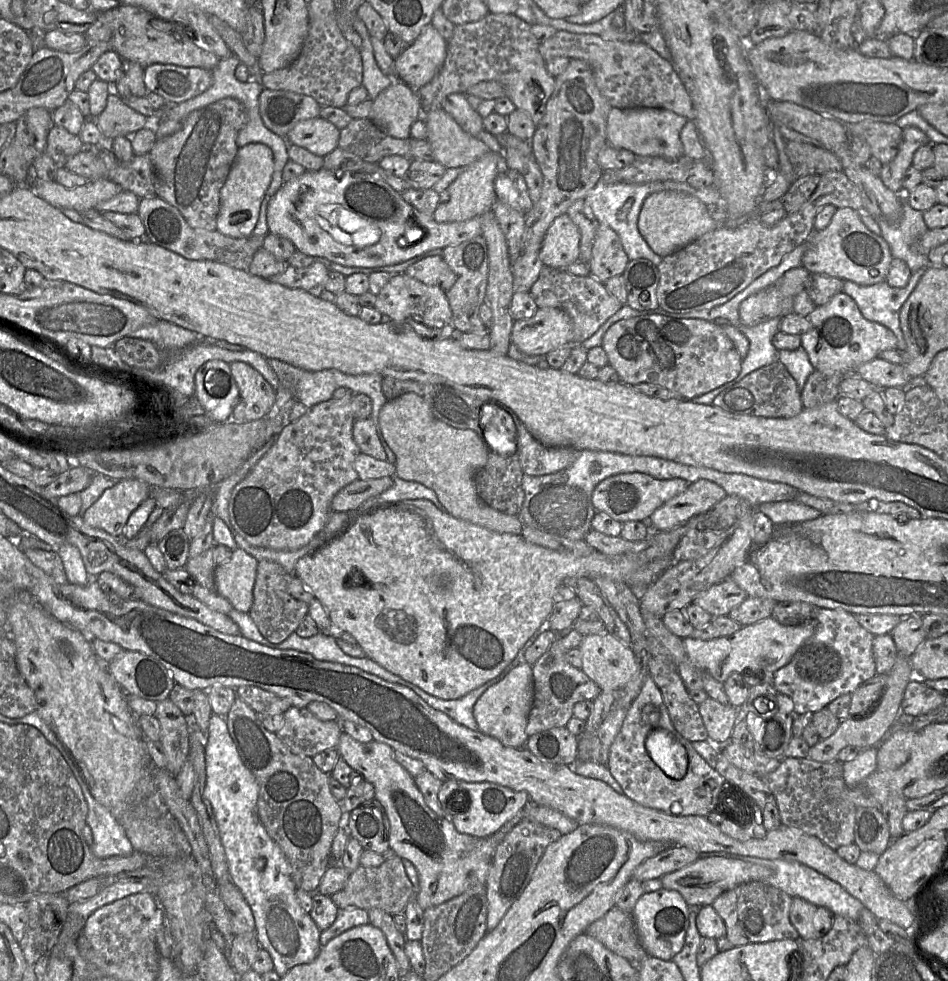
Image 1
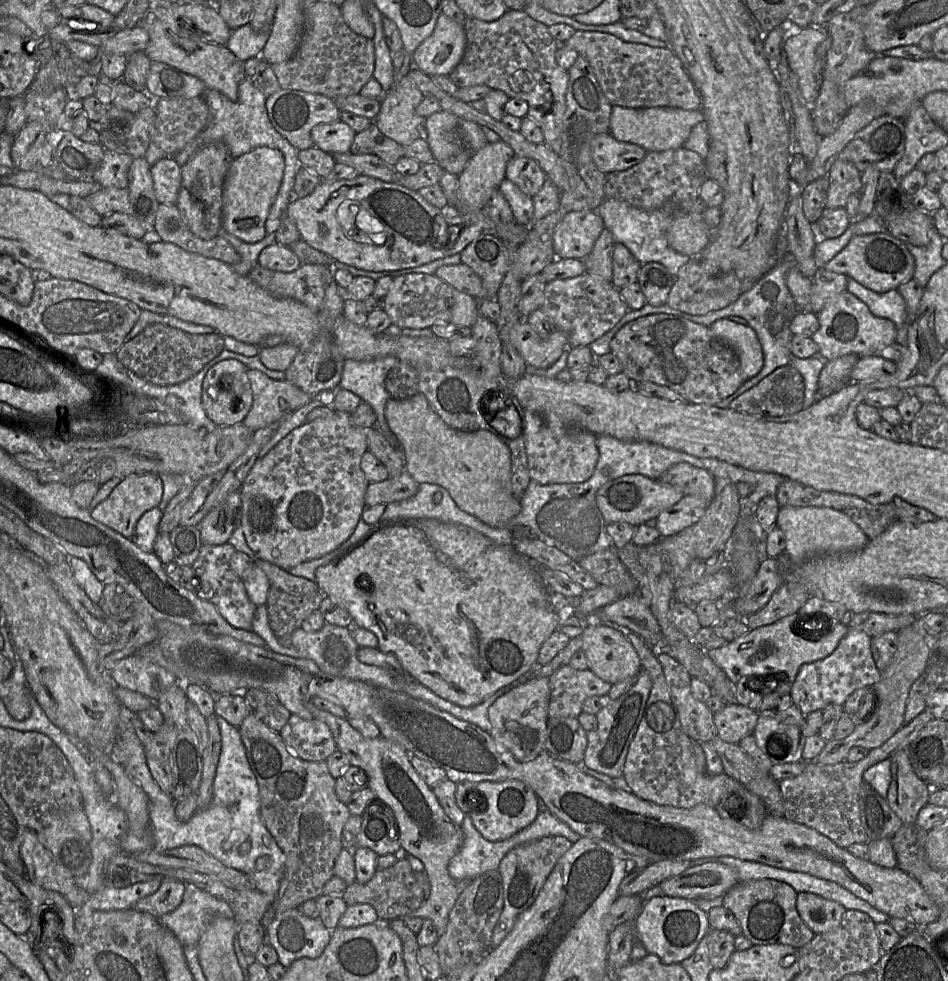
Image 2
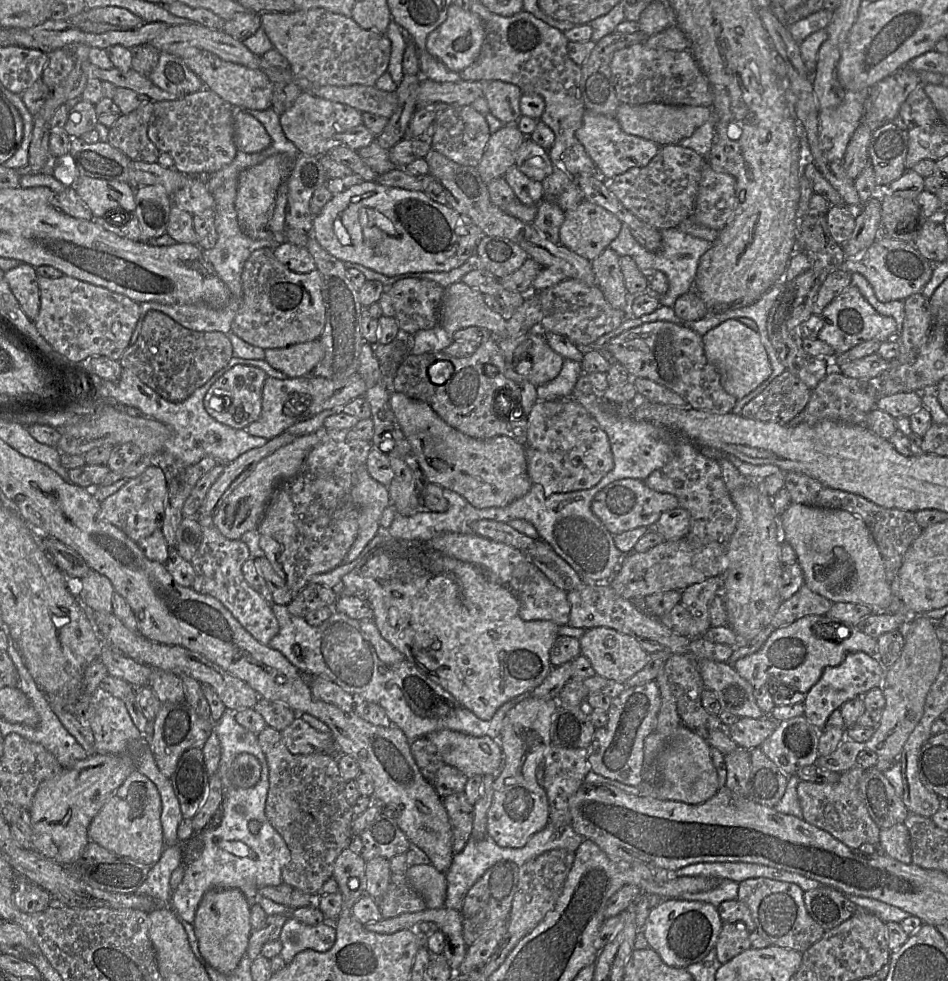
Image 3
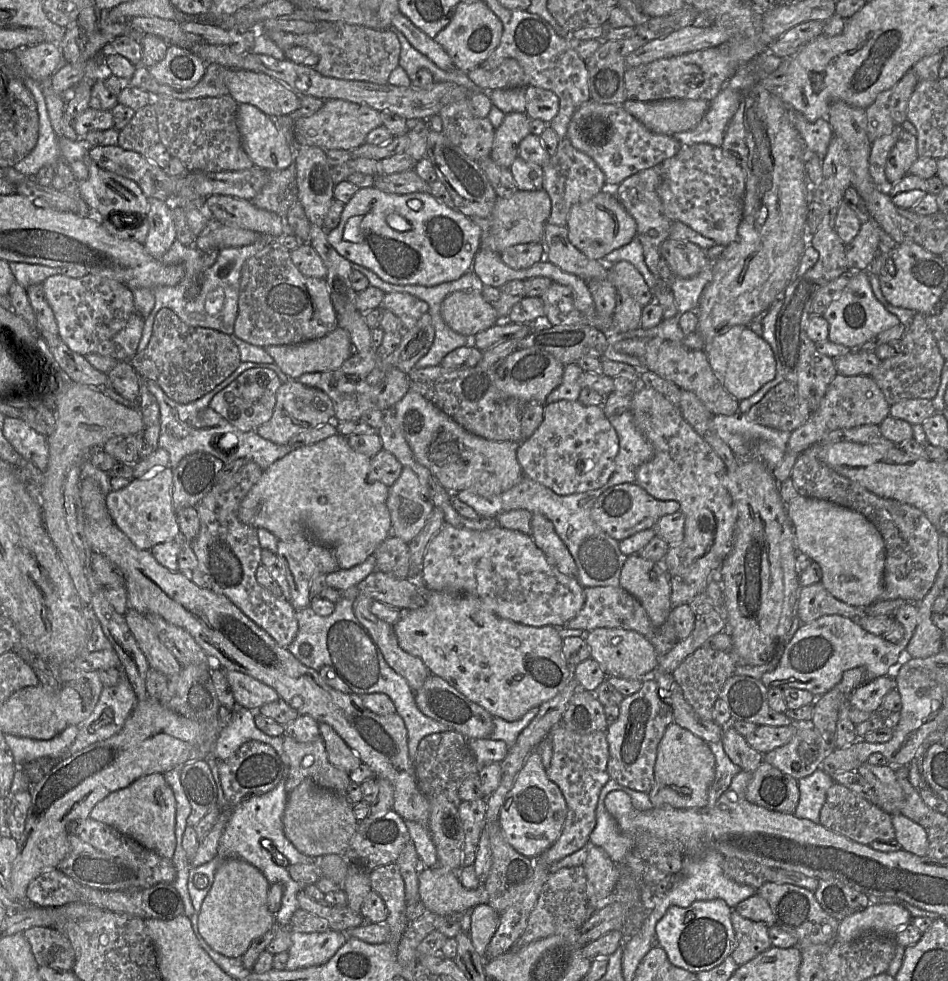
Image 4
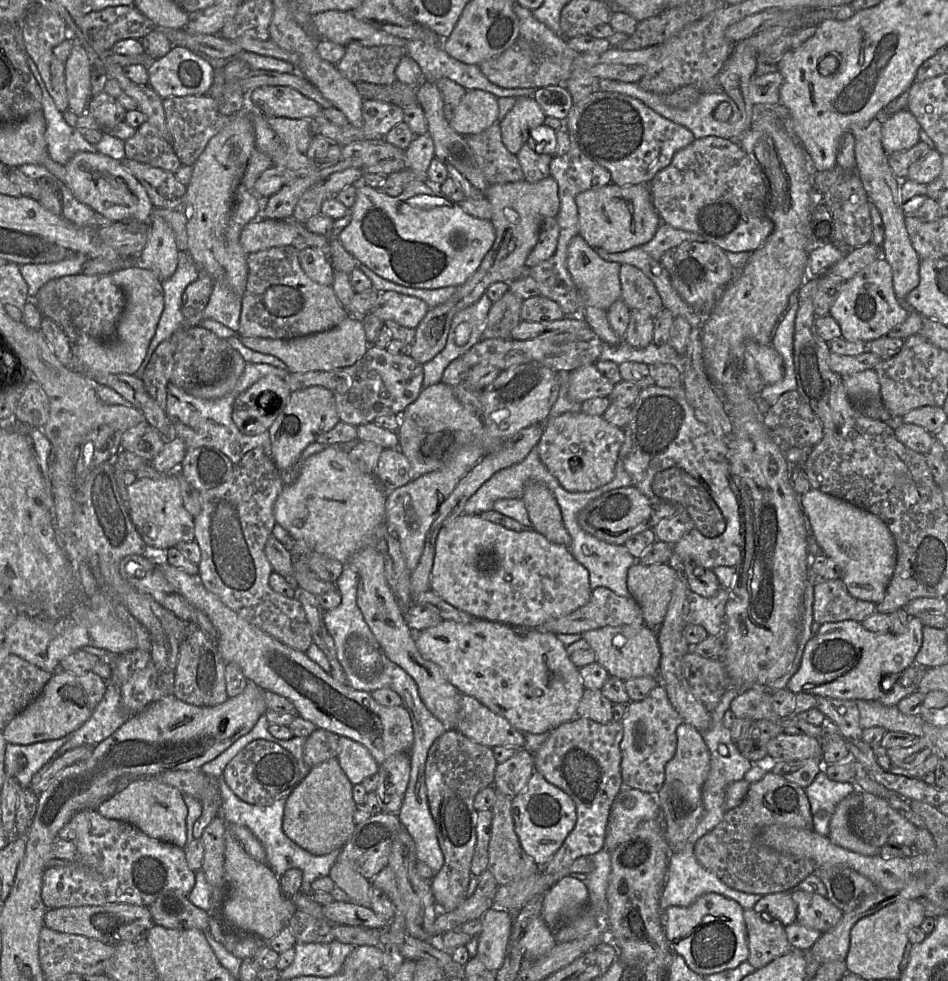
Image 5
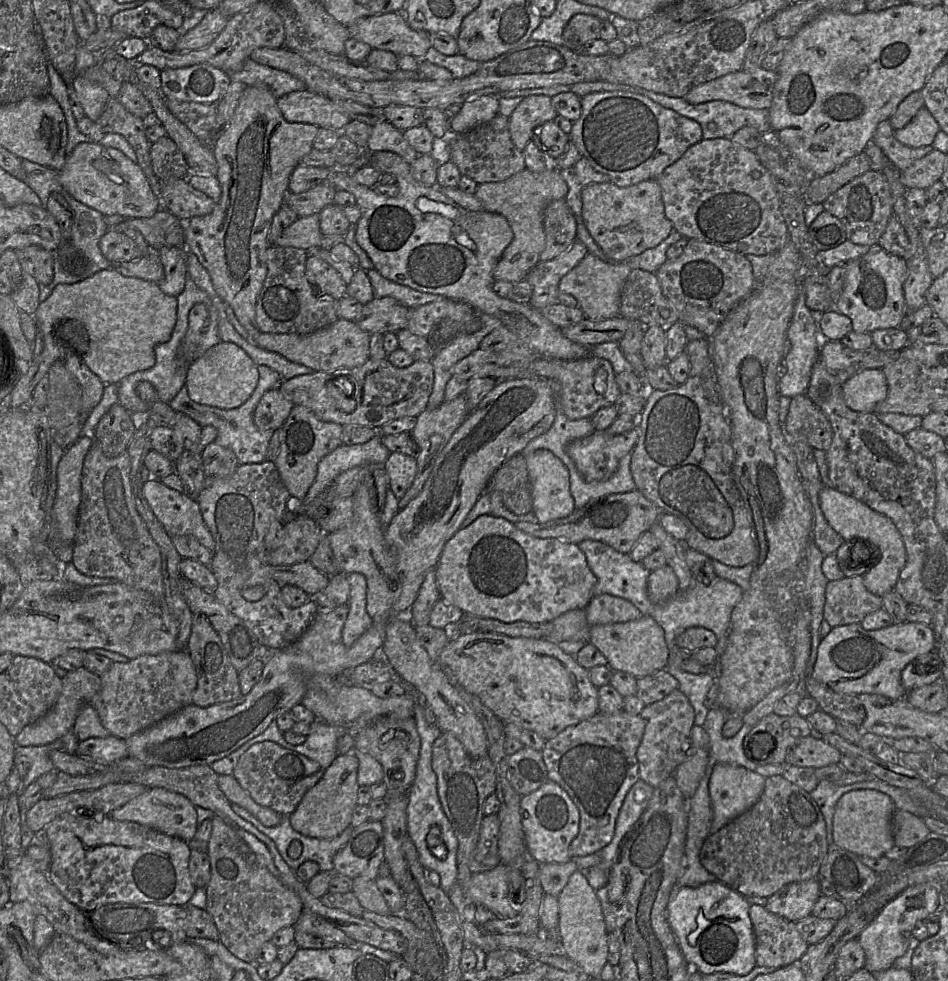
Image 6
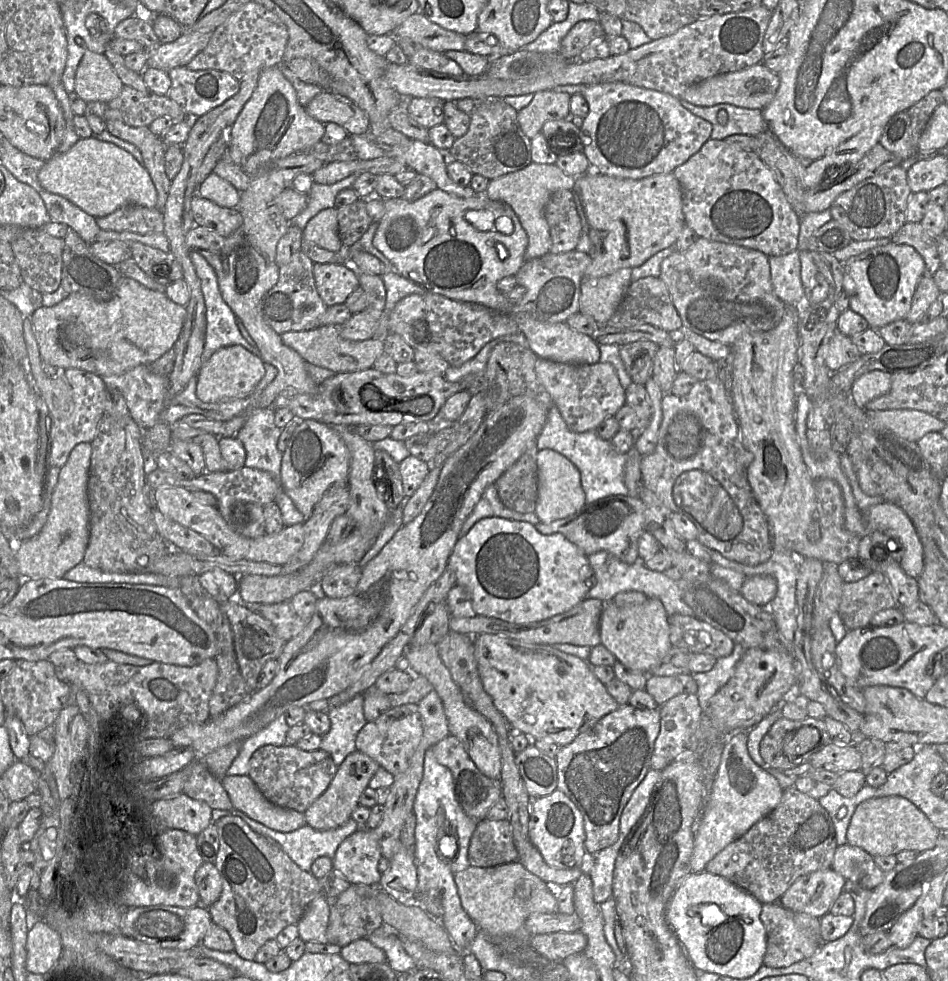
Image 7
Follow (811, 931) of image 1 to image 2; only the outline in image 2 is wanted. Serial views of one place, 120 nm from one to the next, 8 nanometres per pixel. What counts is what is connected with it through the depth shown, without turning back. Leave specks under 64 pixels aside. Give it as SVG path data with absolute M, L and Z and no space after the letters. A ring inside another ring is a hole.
M808 892L797 894L796 909L803 922L814 934L823 934L836 929L847 911L836 901Z

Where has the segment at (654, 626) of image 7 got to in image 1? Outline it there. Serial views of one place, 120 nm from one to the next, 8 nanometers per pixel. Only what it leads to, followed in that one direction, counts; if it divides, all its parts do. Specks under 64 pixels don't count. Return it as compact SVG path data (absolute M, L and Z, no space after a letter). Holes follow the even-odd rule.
M608 632L584 636L579 650L581 670L601 690L620 690L638 672L631 648Z

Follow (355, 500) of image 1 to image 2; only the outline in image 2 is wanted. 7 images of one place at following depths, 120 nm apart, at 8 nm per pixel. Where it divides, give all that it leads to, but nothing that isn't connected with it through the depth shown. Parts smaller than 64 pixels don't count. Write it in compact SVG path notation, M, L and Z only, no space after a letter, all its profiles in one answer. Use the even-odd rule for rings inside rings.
M407 472L396 478L369 483L365 494L366 507L409 499L418 492L419 485Z

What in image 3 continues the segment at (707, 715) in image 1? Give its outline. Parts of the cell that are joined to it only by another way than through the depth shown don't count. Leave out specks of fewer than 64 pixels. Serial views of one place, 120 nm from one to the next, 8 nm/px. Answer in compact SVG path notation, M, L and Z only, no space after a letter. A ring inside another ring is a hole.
M770 716L760 719L743 717L728 727L726 731L738 746L751 750L760 747L775 731L777 725L778 722Z

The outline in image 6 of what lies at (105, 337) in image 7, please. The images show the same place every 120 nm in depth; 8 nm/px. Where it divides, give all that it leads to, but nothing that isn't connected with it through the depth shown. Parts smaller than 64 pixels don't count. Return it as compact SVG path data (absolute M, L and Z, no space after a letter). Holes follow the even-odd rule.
M110 267L73 284L58 284L33 315L43 336L43 351L28 365L22 366L22 373L7 396L7 407L27 407L35 386L47 375L49 368L71 356L78 357L105 385L118 385L128 375L150 369L155 364L155 348L171 338L176 316L176 297L163 293L154 282L123 276Z

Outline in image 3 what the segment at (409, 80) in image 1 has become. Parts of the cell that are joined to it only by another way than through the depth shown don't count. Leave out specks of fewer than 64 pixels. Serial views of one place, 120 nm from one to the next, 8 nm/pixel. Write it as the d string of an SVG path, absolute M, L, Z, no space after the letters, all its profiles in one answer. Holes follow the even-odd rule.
M451 4L445 21L428 36L425 48L433 57L443 62L447 68L461 72L476 60L485 37L484 24L478 15Z

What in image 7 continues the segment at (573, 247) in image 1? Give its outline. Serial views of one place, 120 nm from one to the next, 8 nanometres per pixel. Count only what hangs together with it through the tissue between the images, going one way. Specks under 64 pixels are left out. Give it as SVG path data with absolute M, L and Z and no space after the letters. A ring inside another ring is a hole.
M590 168L586 174L576 178L573 192L582 201L592 242L591 264L585 272L587 277L603 277L622 268L641 266L657 252L674 245L686 226L681 187L672 172L642 179L626 179L604 175Z

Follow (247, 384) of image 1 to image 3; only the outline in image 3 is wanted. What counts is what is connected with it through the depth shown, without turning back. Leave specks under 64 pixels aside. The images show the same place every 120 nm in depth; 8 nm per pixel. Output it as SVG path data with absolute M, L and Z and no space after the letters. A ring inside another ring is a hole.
M358 373L346 379L327 379L315 375L283 380L268 377L262 391L261 415L245 430L250 435L270 440L285 433L294 424L309 420L323 411L341 410L352 400L364 397L366 390L366 383Z

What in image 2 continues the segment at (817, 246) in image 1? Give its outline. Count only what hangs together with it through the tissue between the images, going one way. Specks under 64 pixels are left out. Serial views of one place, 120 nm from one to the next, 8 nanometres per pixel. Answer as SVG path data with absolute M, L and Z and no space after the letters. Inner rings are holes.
M885 231L852 237L823 268L844 274L874 292L885 293L914 278L915 260L905 242Z

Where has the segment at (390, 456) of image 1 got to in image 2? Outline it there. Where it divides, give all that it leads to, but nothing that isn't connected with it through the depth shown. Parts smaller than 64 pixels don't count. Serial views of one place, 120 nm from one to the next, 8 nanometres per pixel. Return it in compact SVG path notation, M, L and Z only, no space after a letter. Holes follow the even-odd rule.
M384 356L371 361L346 360L339 388L358 395L362 401L373 408L376 426L391 446L403 454L403 446L391 432L385 418L385 406L390 394L386 390L385 380L388 372L399 362L395 356Z

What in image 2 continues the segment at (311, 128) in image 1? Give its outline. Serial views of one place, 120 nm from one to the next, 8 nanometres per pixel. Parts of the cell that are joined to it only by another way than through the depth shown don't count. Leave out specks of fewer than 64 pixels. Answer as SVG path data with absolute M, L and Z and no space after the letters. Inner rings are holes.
M337 121L315 126L311 136L315 147L336 154L350 151L356 133L344 122Z

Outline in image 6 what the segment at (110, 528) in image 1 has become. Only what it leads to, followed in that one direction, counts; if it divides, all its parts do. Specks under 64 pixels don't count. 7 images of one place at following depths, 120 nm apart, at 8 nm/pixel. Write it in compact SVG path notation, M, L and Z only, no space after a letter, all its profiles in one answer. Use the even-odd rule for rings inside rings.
M159 480L143 484L144 497L170 537L194 536L213 553L215 541L207 528L197 500L177 492Z

